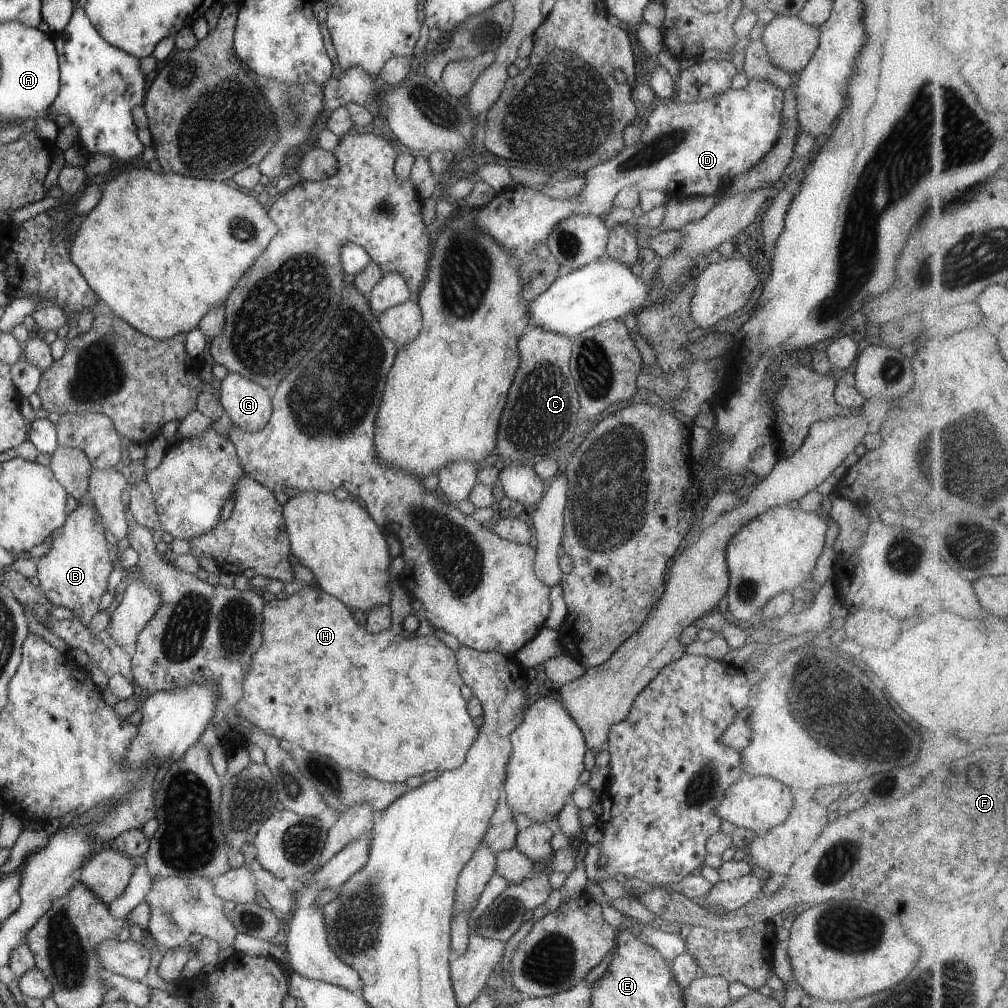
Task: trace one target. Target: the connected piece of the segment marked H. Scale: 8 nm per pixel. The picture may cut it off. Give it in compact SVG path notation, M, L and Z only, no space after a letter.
M302 583L299 590L289 597L271 600L262 606L261 636L260 647L252 656L251 664L242 680L241 698L234 706L236 715L242 721L263 729L264 733L274 736L285 746L297 746L329 757L345 770L386 783L404 783L409 776L419 776L423 772L442 773L463 764L465 753L475 740L478 728L473 726L473 720L466 709L466 700L461 697L462 678L458 673L454 652L433 635L407 636L387 629L377 636L371 636L365 632L364 626L361 628L355 624L355 620L347 612L347 607L340 600L323 592L314 584Z

